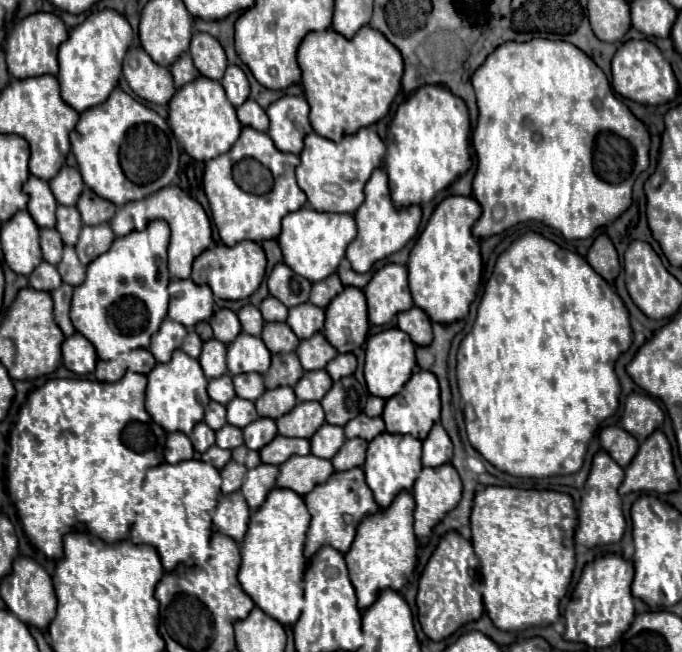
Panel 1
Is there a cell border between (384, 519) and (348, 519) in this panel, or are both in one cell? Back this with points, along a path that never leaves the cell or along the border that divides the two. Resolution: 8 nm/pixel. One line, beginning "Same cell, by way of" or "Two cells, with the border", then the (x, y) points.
Two cells, with the border (345, 555), (354, 541), (355, 531), (360, 520), (370, 514), (376, 514), (381, 509)

